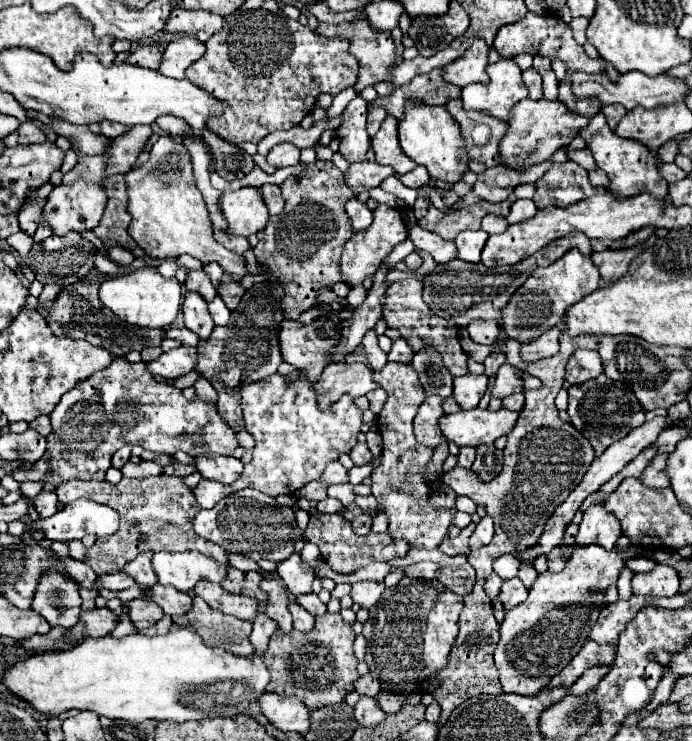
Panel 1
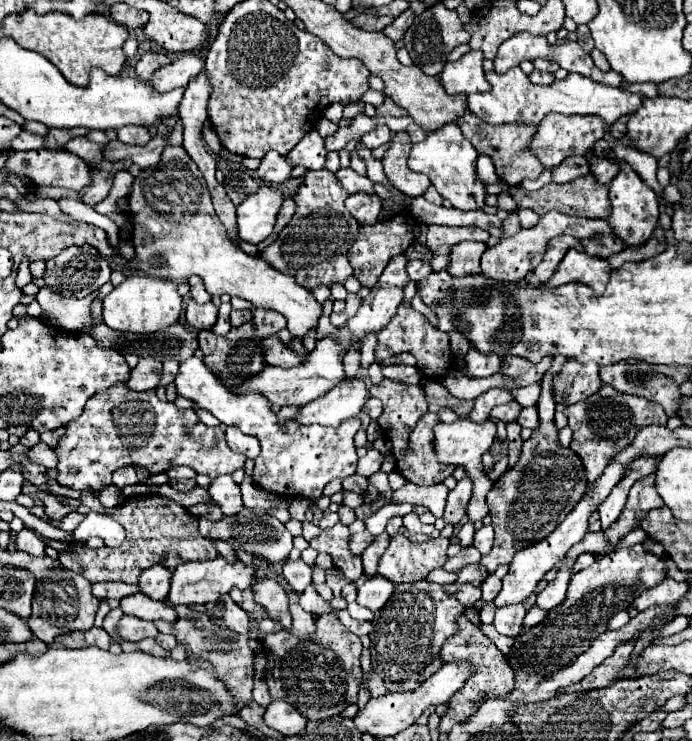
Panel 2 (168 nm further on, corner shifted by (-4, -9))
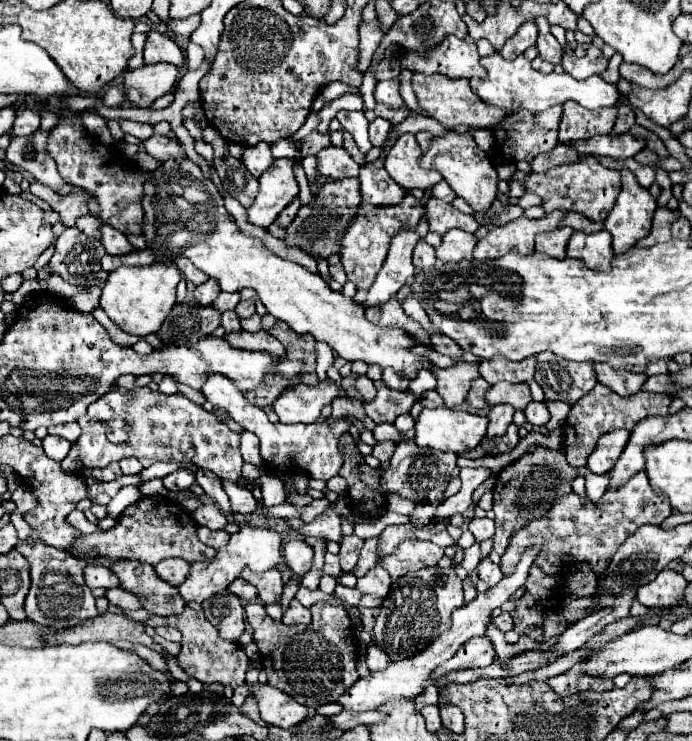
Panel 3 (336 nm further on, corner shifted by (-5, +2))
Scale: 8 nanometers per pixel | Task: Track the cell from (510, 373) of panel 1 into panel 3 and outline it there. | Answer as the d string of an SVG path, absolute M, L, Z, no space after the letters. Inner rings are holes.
M496 405L490 409L488 413L488 433L486 437L502 437L508 429L508 425L512 423L512 415L514 415L514 409L510 409L510 405Z

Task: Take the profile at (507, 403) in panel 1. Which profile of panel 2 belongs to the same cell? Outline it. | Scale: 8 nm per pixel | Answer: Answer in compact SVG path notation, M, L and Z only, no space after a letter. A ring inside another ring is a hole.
M531 406L531 408L523 408L521 410L521 414L519 414L519 418L517 418L517 424L521 424L523 428L535 428L537 426L537 408L535 406Z

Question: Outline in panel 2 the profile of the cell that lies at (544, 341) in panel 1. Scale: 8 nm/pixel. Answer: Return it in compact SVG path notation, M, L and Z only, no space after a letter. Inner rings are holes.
M511 356L509 362L501 368L501 372L511 376L517 382L517 386L529 386L541 380L541 376L551 368L551 362L553 362L553 356L545 356L537 364L531 364L521 356Z

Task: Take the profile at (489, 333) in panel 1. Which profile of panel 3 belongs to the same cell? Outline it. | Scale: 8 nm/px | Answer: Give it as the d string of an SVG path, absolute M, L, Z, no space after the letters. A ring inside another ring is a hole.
M456 363L450 369L436 369L436 391L444 399L448 409L454 409L464 403L470 383L478 375L478 365L474 363Z

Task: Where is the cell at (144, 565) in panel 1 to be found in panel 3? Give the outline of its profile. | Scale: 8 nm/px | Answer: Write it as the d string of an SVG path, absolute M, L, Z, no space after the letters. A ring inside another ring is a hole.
M164 559L156 565L156 571L166 583L180 585L186 579L186 575L190 573L190 563L182 561L182 559Z

